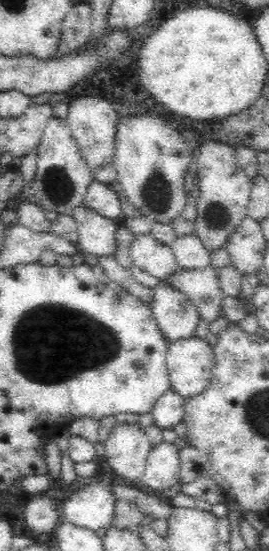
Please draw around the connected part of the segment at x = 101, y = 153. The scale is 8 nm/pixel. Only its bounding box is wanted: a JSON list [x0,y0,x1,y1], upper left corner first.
[67,97,121,186]

